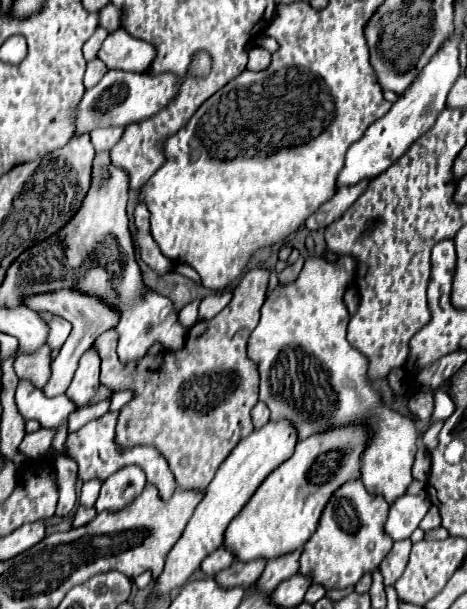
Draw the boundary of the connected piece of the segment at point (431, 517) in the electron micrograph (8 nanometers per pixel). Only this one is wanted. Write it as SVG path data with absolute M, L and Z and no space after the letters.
M432 505L432 507L428 509L428 513L424 515L424 519L420 521L420 529L428 531L428 529L434 529L434 527L440 527L440 515L438 515L436 507Z

